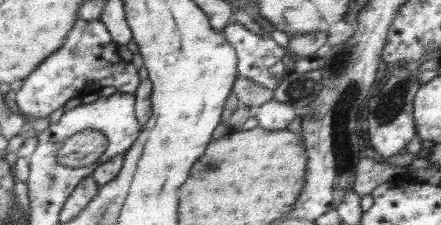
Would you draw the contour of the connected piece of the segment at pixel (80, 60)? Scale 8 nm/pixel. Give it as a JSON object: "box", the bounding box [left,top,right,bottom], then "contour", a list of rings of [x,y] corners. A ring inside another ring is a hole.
{"box":[16,19,142,118],"contour":[[[80,19],[66,44],[24,80],[16,100],[23,116],[48,118],[64,108],[66,102],[99,93],[105,86],[115,86],[120,93],[136,94],[142,83],[140,69],[120,56],[120,44],[114,40],[108,25],[102,20]]]}

